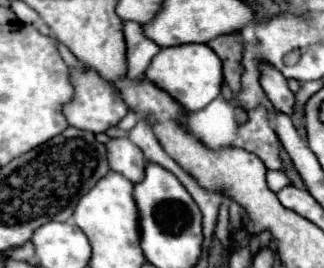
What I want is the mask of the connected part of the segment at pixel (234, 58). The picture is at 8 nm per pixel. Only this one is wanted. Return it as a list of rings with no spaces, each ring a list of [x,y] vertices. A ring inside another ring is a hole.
[[[240,34],[232,36],[218,36],[208,42],[208,46],[218,54],[224,68],[224,80],[236,92],[236,86],[240,86],[240,60],[242,60],[242,38]]]

